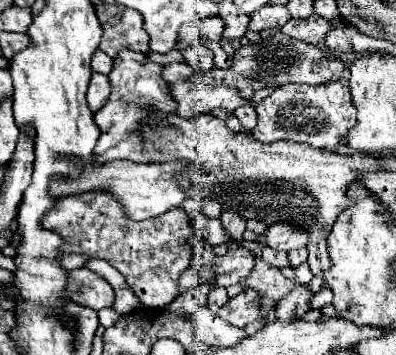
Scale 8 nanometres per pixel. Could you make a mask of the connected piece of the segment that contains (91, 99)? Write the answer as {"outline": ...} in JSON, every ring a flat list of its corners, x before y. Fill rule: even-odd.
{"outline":[[93,73,91,83,89,83,89,91,87,91,87,103,91,105,93,113,97,113,105,105,109,95,111,95,109,77,103,75,103,73]]}

